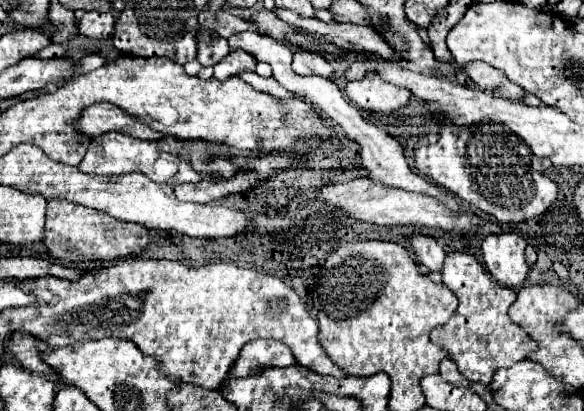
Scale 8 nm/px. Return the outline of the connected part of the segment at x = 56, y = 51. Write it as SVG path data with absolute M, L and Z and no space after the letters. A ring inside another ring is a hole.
M52 43L52 45L49 45L48 47L42 49L42 51L38 53L36 58L43 60L52 59L52 58L61 58L65 56L66 53L67 53L67 49L64 46Z

